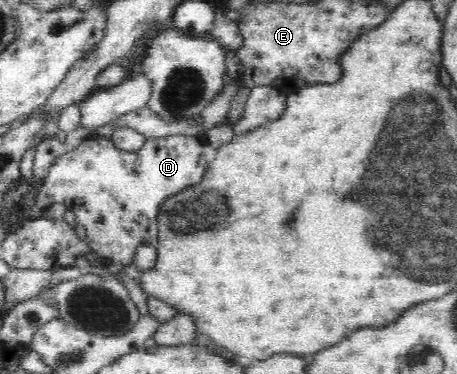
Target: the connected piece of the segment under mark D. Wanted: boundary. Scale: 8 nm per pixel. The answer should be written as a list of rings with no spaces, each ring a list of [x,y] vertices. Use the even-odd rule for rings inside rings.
[[[168,135],[149,138],[136,152],[119,149],[111,141],[89,140],[87,137],[75,149],[60,155],[51,165],[44,183],[37,189],[35,205],[25,219],[37,218],[50,205],[63,203],[76,215],[77,224],[84,226],[86,242],[109,261],[129,265],[140,245],[157,245],[157,212],[162,203],[189,185],[197,184],[205,174],[207,162],[202,154],[204,139],[200,136]]]

